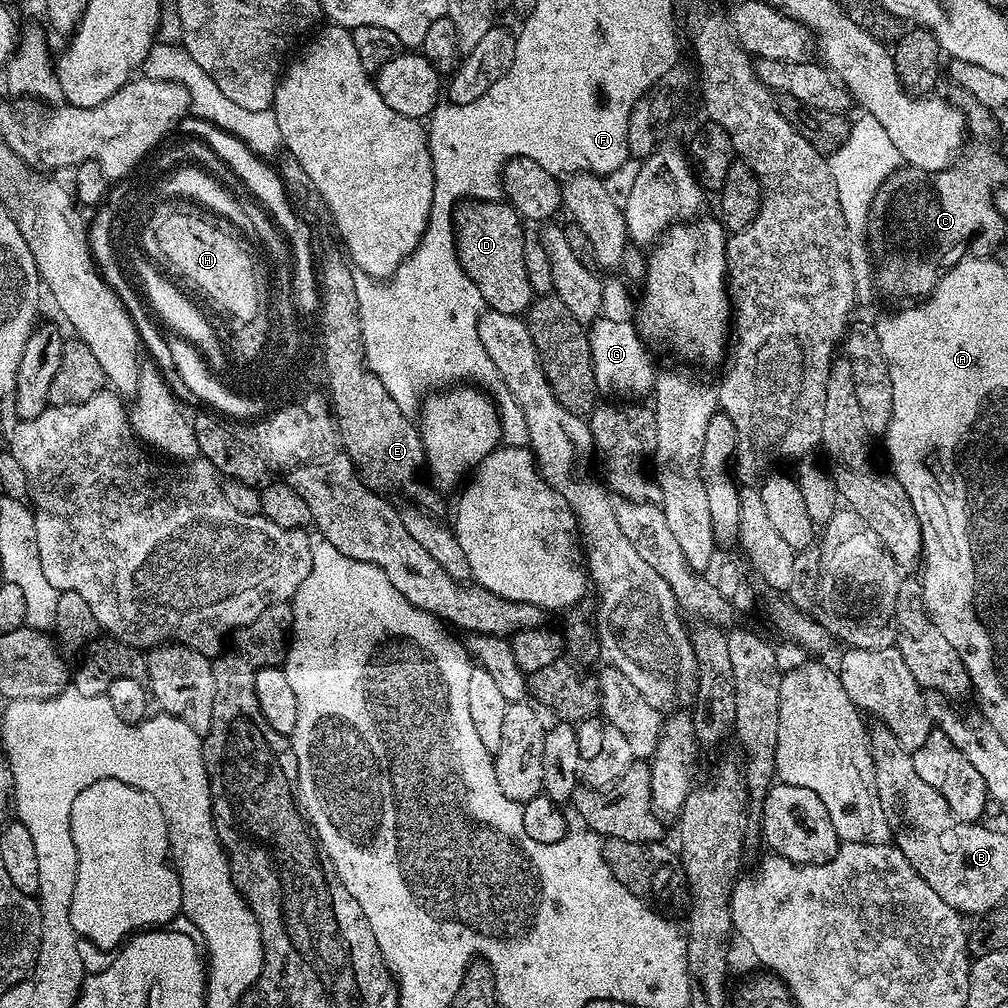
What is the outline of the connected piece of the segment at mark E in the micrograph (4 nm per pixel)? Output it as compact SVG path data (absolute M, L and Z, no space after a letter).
M328 260L325 264L323 261L318 268L318 343L328 375L327 392L331 396L332 414L336 417L344 443L343 453L352 459L361 479L369 488L384 494L401 492L425 512L440 514L444 508L440 501L441 493L435 487L427 488L422 481L416 480L420 468L422 472L426 464L419 427L413 417L398 410L398 402L390 398L390 390L382 386L380 379L369 370L368 363L364 361L354 272L345 264L340 260Z

